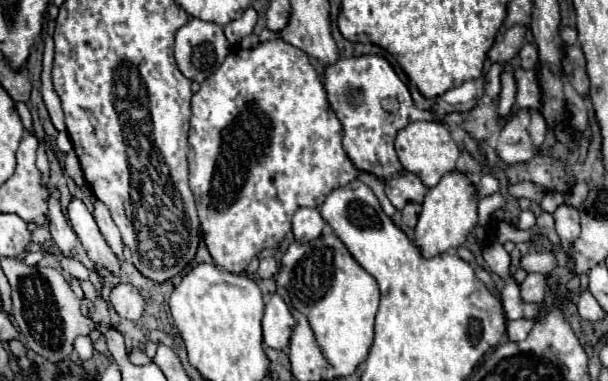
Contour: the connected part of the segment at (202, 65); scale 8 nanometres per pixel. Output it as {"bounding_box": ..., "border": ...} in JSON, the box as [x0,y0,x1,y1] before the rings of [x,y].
{"bounding_box":[175,18,229,82],"border":[[[193,18],[175,34],[175,60],[191,82],[203,82],[215,74],[227,54],[229,42],[219,24]]]}

